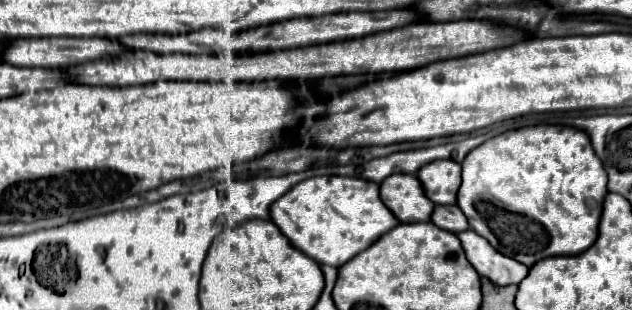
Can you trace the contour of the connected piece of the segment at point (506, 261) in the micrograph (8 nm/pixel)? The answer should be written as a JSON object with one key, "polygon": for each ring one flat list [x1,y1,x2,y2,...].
{"polygon":[[468,228,462,234,458,234,458,238,462,242,462,248,470,264,478,270,480,276,486,276,492,284,510,286,510,284,520,284,526,278,528,274,526,266,494,250,494,246,490,246,486,238,474,234,474,230]]}

